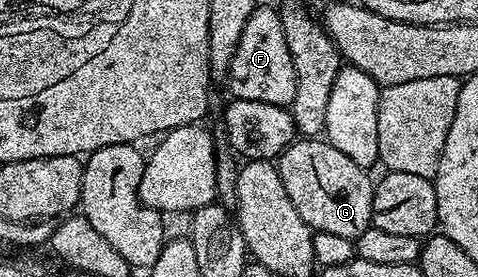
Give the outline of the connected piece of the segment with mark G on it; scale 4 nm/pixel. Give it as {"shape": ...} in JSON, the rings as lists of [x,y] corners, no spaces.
{"shape":[[[296,139],[280,153],[277,168],[281,183],[289,195],[289,203],[297,207],[297,215],[314,232],[330,231],[333,235],[345,235],[352,239],[372,228],[371,212],[375,186],[372,174],[357,167],[325,139]]]}

